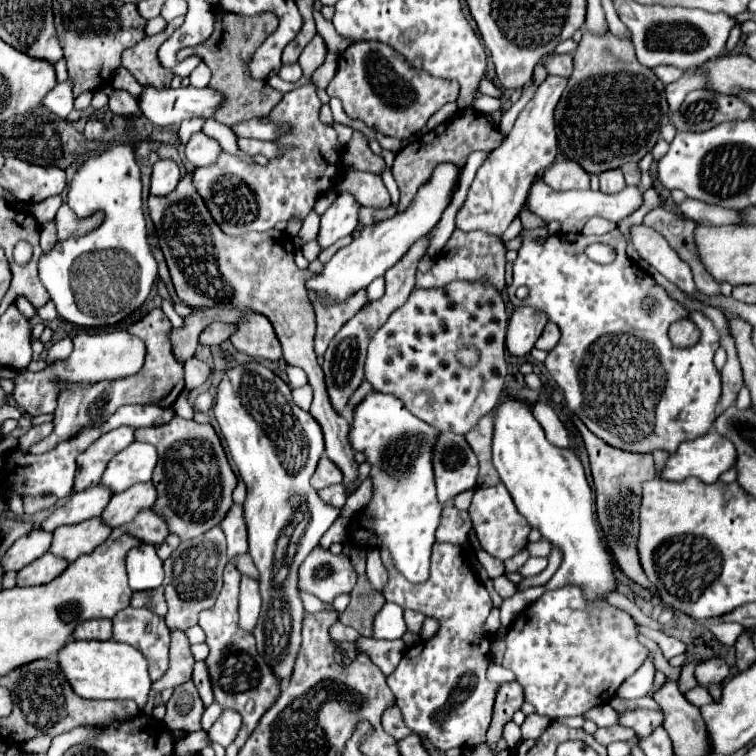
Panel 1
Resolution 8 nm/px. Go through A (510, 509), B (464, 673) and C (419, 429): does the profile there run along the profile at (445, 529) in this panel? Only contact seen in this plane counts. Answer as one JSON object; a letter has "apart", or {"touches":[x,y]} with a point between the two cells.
{"A":{"touches":[471,520]},"B":{"touches":[449,542]},"C":{"touches":[439,524]}}

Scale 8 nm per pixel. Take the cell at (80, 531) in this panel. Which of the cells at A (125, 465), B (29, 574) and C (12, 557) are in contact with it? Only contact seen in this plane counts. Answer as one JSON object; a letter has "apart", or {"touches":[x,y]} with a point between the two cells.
{"A":"apart","B":{"touches":[57,556]},"C":{"touches":[50,541]}}

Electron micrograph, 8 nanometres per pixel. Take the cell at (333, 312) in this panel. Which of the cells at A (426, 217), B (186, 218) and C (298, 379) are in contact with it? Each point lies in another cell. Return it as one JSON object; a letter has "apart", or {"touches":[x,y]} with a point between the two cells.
{"A":{"touches":[337,302]},"B":{"touches":[315,323]},"C":"apart"}

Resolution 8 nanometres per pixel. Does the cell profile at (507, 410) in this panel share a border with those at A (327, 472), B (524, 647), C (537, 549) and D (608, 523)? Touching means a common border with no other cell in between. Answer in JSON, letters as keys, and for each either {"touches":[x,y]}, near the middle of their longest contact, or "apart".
{"A":"apart","B":{"touches":[580,591]},"C":{"touches":[547,540]},"D":{"touches":[601,532]}}

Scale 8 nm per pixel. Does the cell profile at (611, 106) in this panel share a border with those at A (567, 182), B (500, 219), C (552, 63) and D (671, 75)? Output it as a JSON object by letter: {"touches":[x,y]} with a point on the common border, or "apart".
{"A":{"touches":[578,164]},"B":{"touches":[554,116]},"C":{"touches":[572,65]},"D":{"touches":[658,78]}}

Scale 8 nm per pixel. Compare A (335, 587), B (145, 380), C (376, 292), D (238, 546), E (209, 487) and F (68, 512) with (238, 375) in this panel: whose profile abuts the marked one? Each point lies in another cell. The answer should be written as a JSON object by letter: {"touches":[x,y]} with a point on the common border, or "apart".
{"A":{"touches":[299,567]},"B":"apart","C":"apart","D":{"touches":[245,528]},"E":{"touches":[233,466]},"F":"apart"}

